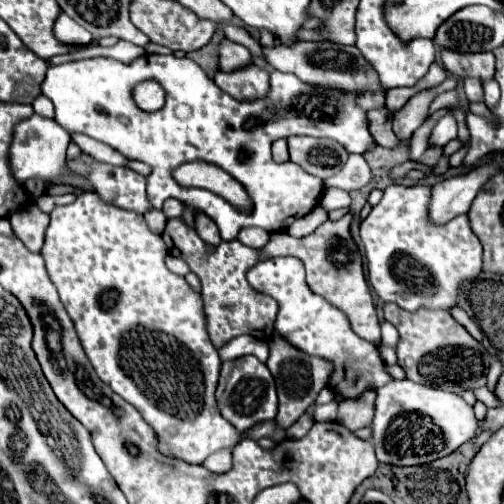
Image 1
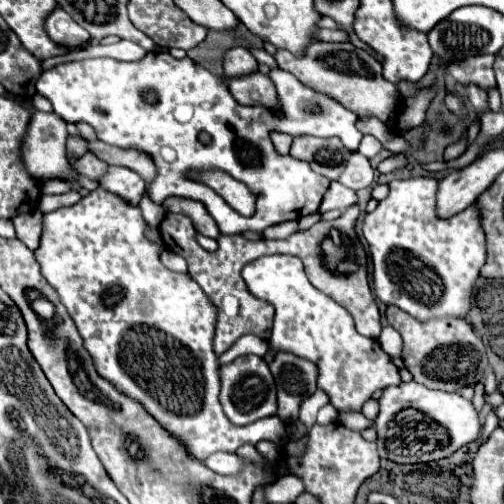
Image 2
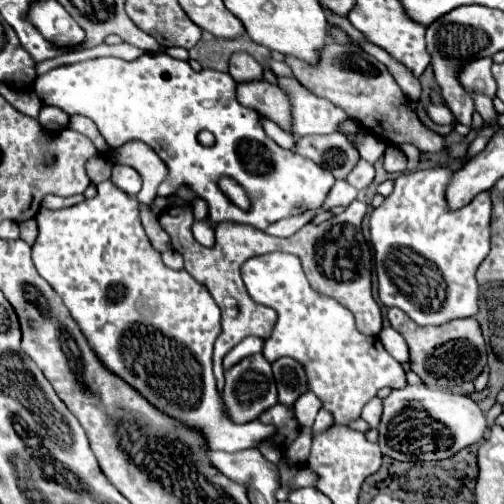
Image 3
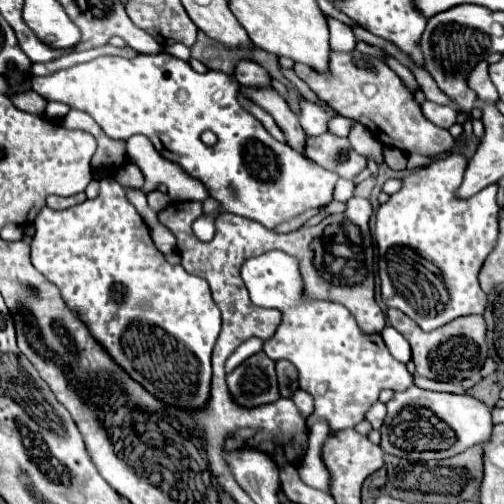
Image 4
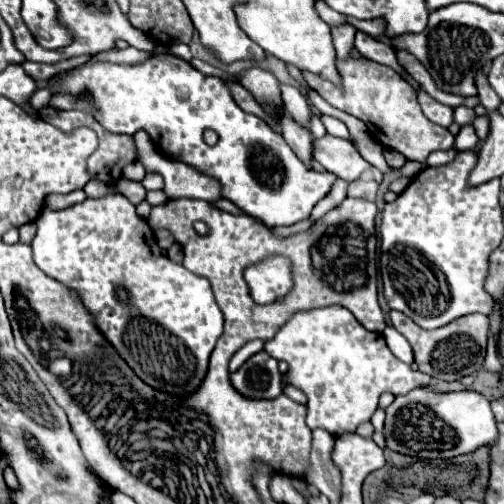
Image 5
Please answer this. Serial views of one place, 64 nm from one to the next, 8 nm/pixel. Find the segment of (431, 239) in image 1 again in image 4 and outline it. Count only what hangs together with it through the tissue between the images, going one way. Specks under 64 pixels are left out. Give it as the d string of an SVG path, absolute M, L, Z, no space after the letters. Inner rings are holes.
M452 154L450 158L446 160L438 160L438 162L432 162L430 166L426 168L418 168L418 170L412 170L408 172L402 182L404 186L400 188L400 192L392 194L390 200L386 204L382 204L376 212L376 228L374 228L374 240L378 244L378 274L380 274L380 282L382 282L382 300L388 308L398 308L402 310L406 316L410 316L422 330L434 330L438 326L444 326L448 324L450 320L454 318L460 318L460 316L470 316L470 314L484 314L484 308L488 306L488 296L482 292L480 288L480 282L478 282L478 274L480 274L480 268L486 260L486 256L492 252L492 248L496 246L496 236L498 236L498 204L496 204L496 184L490 184L488 188L484 188L482 192L474 194L472 198L458 198L456 196L456 188L460 188L462 184L462 178L464 178L464 166L468 164L468 158L464 154Z

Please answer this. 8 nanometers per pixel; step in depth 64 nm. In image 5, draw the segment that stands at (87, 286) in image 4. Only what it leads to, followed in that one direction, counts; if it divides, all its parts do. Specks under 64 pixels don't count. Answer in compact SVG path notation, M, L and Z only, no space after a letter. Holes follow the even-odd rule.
M116 190L104 198L98 198L98 200L92 200L92 198L86 198L84 202L80 204L74 204L66 210L48 210L48 208L42 208L42 212L38 214L36 218L36 226L38 226L38 232L36 232L36 238L32 240L32 250L34 250L34 262L38 264L40 270L44 270L50 278L54 280L60 280L62 284L66 284L68 288L76 290L84 302L84 306L96 316L96 326L100 328L100 332L110 340L110 344L120 352L120 356L130 364L130 368L150 386L154 386L156 390L166 390L170 394L178 394L178 396L184 396L188 392L194 392L204 374L206 374L206 368L208 368L208 358L210 358L210 352L214 350L218 338L222 336L222 330L224 330L224 318L222 318L222 312L214 300L214 294L212 294L212 288L210 288L210 282L206 278L200 278L196 276L194 272L186 270L182 264L176 264L172 260L168 260L166 256L160 254L160 248L156 244L156 236L154 232L150 230L150 226L146 224L144 218L140 218L136 214L136 208L132 202L128 202L122 194L118 194Z

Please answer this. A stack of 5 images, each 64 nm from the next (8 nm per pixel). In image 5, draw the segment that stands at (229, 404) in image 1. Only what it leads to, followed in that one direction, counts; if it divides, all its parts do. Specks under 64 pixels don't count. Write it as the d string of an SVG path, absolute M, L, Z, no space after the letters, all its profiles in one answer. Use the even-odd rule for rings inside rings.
M258 352L232 376L232 386L248 398L276 398L282 394L282 374L278 362L268 352Z

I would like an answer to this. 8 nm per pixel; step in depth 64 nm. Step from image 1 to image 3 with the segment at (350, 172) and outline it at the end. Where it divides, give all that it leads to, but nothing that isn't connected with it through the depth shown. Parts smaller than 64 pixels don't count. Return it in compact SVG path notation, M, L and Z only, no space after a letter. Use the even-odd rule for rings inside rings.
M360 160L358 166L352 170L352 174L348 174L346 180L348 180L352 186L356 186L358 190L362 190L364 186L372 183L374 177L375 169L373 165L368 164L366 160Z

